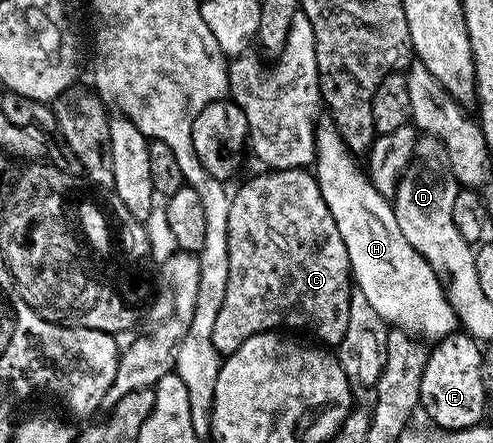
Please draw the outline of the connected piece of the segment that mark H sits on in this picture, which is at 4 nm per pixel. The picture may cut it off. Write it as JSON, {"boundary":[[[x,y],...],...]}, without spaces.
{"boundary":[[[331,122],[322,123],[317,129],[317,185],[323,194],[323,202],[327,202],[327,210],[331,210],[331,218],[335,218],[335,226],[339,226],[339,238],[343,238],[343,246],[347,246],[349,270],[356,291],[367,298],[367,302],[371,302],[371,310],[375,310],[375,314],[379,314],[386,325],[408,332],[422,341],[436,342],[458,331],[459,321],[455,310],[449,305],[447,288],[442,277],[430,266],[427,258],[423,258],[423,254],[419,254],[419,250],[415,250],[415,246],[411,246],[407,238],[403,238],[403,230],[399,230],[392,203],[377,192],[366,173],[360,167],[357,169],[353,160],[356,160],[354,153],[343,142],[335,125]]]}

